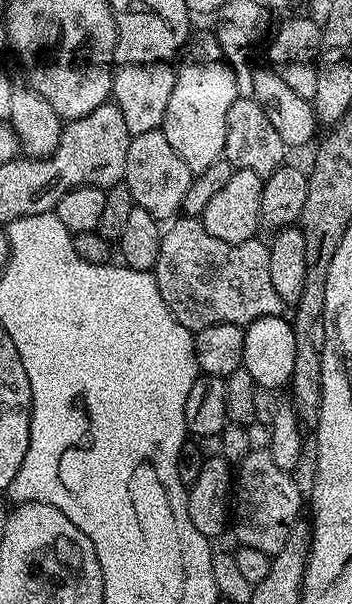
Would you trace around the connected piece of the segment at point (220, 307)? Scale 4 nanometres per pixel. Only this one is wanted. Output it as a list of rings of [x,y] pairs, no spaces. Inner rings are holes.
[[[177,217],[164,228],[161,237],[161,244],[159,245],[159,261],[155,268],[159,293],[163,297],[163,301],[167,301],[167,305],[171,309],[171,313],[174,317],[176,317],[187,330],[196,333],[203,329],[207,329],[211,325],[223,325],[224,323],[245,327],[246,325],[256,321],[259,317],[281,315],[282,312],[286,310],[286,303],[279,297],[279,293],[275,293],[275,285],[271,285],[271,261],[269,260],[269,248],[264,242],[261,244],[259,240],[260,238],[254,237],[247,241],[243,241],[242,243],[219,241],[219,237],[211,237],[211,233],[207,233],[207,229],[203,224],[201,224],[200,218],[197,217]]]

